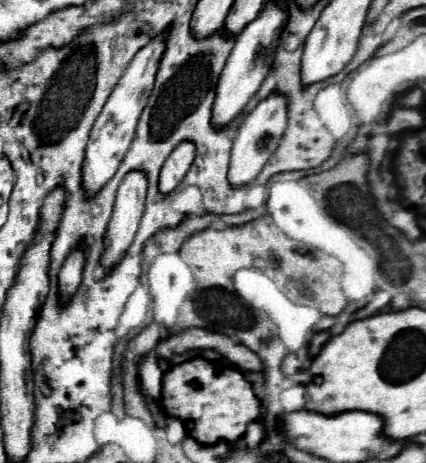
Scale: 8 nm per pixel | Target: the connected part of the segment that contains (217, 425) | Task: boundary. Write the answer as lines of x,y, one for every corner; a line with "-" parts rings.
195,358
173,366
163,376
161,406
167,414
179,418
187,430
187,436
199,444
235,442
239,440
249,422
255,422
261,412
261,402
253,394
251,382
245,380
243,372
227,366
219,366
205,358

